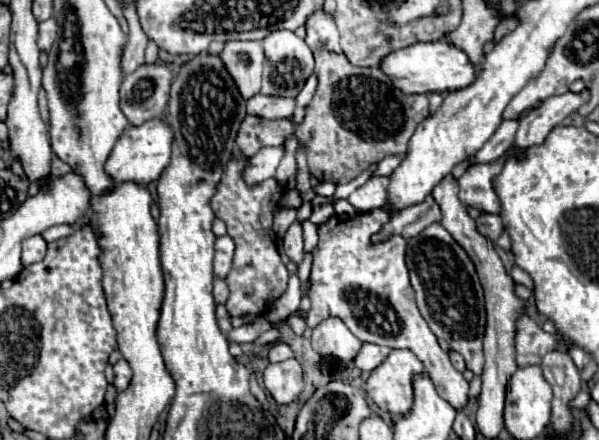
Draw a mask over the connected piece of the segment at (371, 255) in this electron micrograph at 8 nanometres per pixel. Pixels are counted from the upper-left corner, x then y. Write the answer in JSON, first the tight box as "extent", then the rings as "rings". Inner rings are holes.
{"extent":[307,208,469,410],"rings":[[[377,208],[347,218],[331,216],[319,226],[319,244],[313,250],[309,290],[311,310],[307,324],[313,328],[321,320],[337,316],[361,342],[411,350],[425,364],[439,396],[445,398],[455,410],[463,410],[469,402],[469,382],[451,366],[449,356],[441,350],[435,334],[415,304],[415,292],[409,284],[405,266],[405,238],[391,236],[387,242],[371,244],[371,234],[375,234],[389,220],[391,216]],[[353,294],[357,296],[357,302],[351,300]]]}

